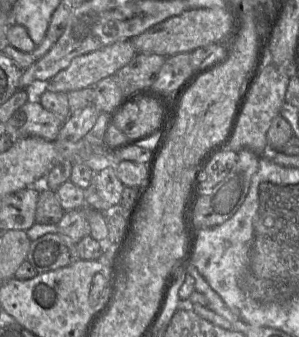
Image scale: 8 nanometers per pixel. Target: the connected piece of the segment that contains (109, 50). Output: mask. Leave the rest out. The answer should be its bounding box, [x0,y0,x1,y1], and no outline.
[41,40,136,92]

